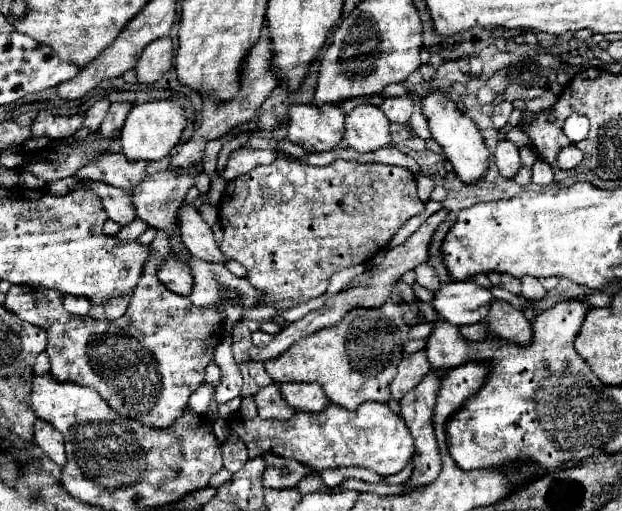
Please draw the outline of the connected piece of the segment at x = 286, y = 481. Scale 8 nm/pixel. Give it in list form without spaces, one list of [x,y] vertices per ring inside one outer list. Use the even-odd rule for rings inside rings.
[[[264,456],[266,470],[264,470],[264,486],[266,488],[294,488],[300,478],[310,474],[312,470],[294,462],[294,460],[282,460],[282,456]]]

